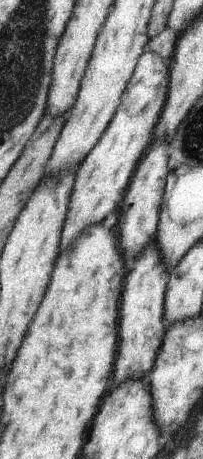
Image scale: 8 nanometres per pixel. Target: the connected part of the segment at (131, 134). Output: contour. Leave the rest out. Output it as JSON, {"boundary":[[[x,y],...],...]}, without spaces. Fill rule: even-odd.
{"boundary":[[[146,48],[137,61],[111,123],[77,169],[61,231],[59,255],[73,247],[73,241],[87,227],[103,223],[110,213],[118,209],[137,164],[153,144],[156,124],[167,99],[169,75],[169,64]]]}

